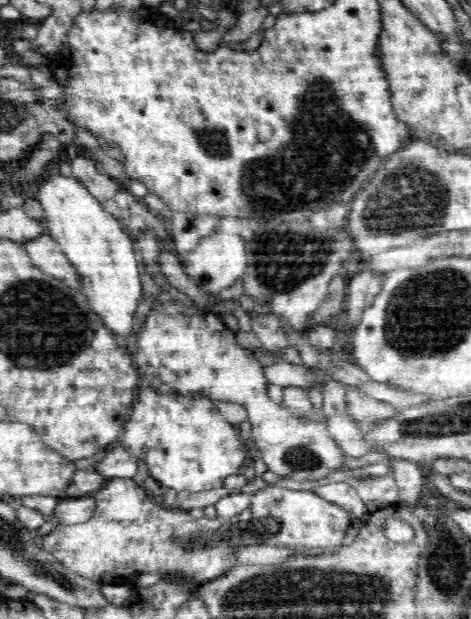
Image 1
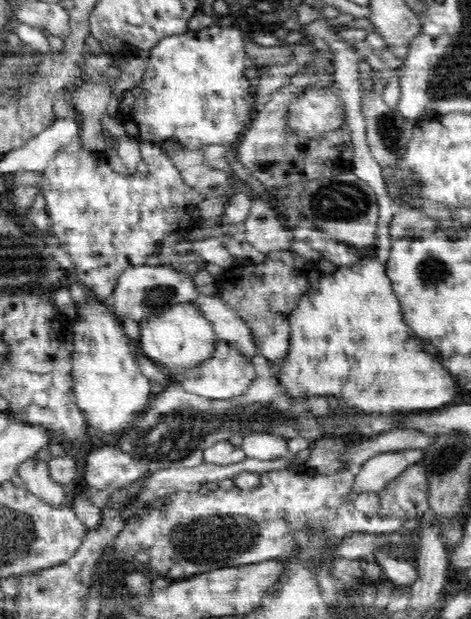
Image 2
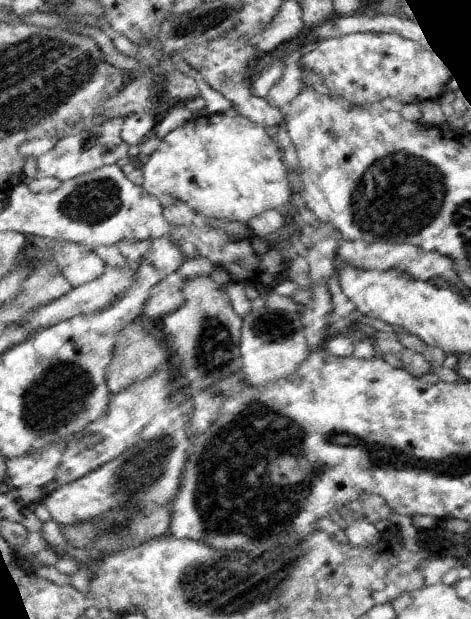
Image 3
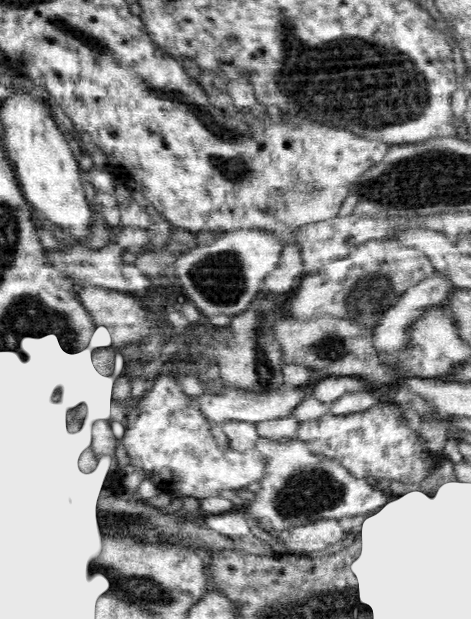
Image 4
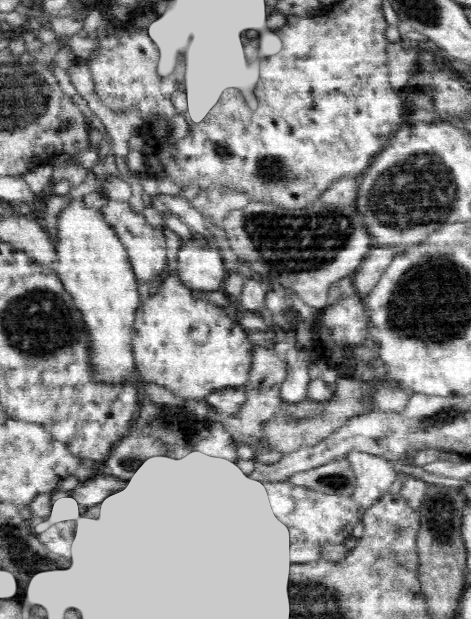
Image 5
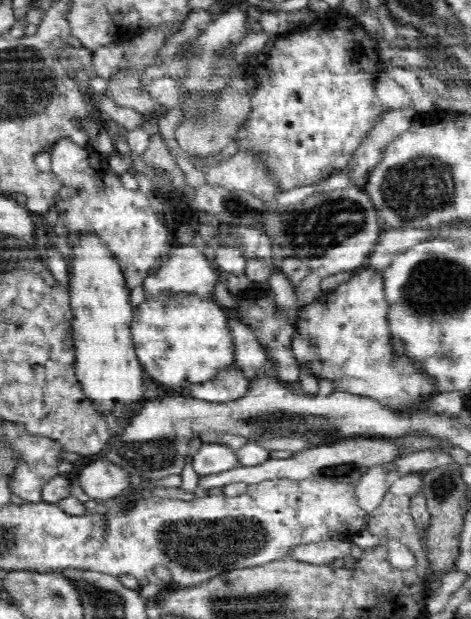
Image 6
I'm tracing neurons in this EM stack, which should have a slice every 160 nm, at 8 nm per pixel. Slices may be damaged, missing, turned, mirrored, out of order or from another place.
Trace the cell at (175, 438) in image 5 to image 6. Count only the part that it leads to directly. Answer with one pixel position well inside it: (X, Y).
(212, 458)

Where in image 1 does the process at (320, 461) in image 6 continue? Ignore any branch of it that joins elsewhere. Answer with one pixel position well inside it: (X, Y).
(344, 495)

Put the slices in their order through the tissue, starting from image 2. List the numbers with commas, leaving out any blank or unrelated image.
2, 6, 5, 1, 3, 4

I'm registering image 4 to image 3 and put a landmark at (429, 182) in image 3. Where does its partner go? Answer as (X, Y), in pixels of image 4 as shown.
(1, 334)

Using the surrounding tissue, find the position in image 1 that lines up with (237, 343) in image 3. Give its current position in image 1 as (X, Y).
(252, 281)

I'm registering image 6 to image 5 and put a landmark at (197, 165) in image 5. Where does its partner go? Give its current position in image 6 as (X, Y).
(197, 165)

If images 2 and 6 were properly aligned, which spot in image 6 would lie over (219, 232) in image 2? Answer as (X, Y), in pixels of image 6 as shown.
(227, 238)

